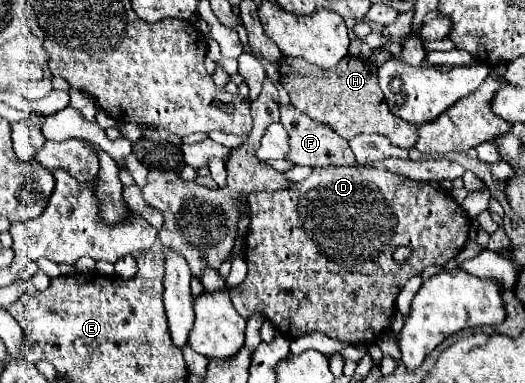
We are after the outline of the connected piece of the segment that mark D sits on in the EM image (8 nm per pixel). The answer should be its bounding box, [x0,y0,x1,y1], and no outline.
[230,167,470,345]

